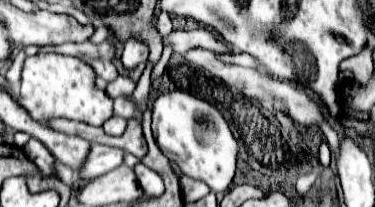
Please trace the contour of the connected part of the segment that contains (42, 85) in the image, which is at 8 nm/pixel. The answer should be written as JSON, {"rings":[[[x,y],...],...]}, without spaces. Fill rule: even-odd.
{"rings":[[[36,54],[26,58],[22,68],[22,90],[18,104],[34,118],[68,118],[102,126],[114,114],[114,100],[96,86],[96,72],[92,66],[74,56],[62,54]]]}

